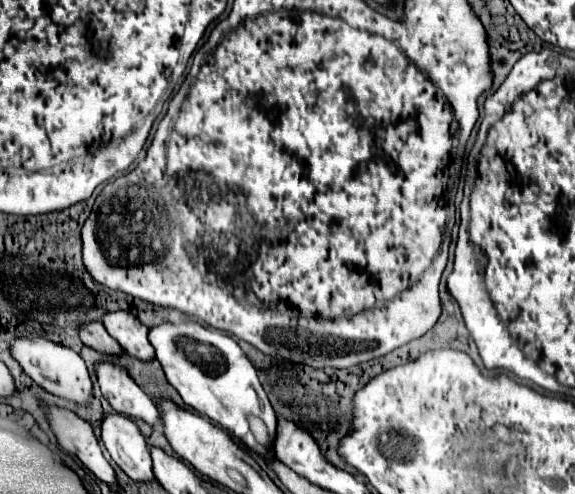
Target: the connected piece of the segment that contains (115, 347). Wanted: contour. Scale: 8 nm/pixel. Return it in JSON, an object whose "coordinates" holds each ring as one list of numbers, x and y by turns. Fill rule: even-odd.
{"coordinates":[[89,322,85,326,79,328,79,338,85,346,95,348,103,354,121,354,123,348,107,334,107,330,103,328,101,322]]}

